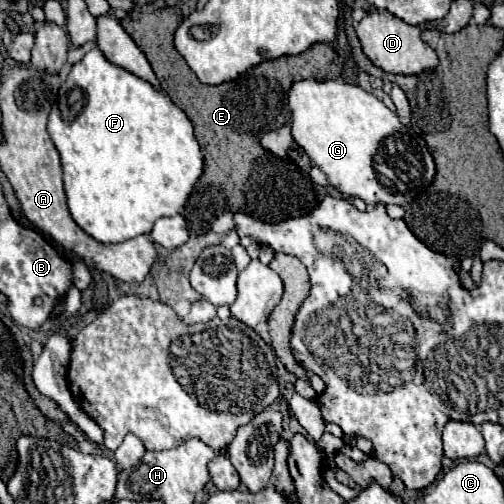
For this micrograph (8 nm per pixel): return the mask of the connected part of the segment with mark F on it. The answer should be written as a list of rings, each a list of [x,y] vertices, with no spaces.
[[[95,47],[91,49],[79,63],[75,63],[71,67],[71,73],[67,75],[67,81],[61,85],[59,89],[59,99],[57,104],[52,106],[48,116],[47,131],[51,135],[51,141],[55,143],[59,155],[61,155],[61,165],[63,165],[63,183],[65,183],[65,195],[67,195],[67,205],[69,205],[69,213],[75,219],[75,223],[93,239],[97,239],[99,243],[121,243],[127,239],[133,239],[137,235],[149,235],[153,229],[153,223],[159,217],[171,217],[177,215],[186,204],[189,193],[195,185],[195,181],[201,177],[203,173],[203,153],[199,149],[199,143],[193,135],[193,127],[191,121],[187,119],[187,115],[175,107],[169,99],[167,93],[163,91],[155,91],[147,81],[135,77],[133,73],[109,63],[103,53]]]

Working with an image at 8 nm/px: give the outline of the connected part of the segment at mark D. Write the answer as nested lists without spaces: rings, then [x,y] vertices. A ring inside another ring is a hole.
[[[377,11],[365,15],[359,25],[355,27],[359,43],[363,47],[363,53],[371,59],[373,65],[381,67],[387,73],[401,73],[401,75],[417,75],[425,69],[433,69],[437,65],[435,51],[421,41],[419,27],[409,25],[401,21],[399,17],[393,17],[389,11]]]

